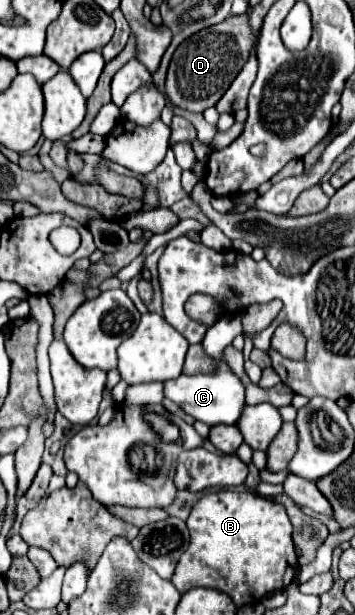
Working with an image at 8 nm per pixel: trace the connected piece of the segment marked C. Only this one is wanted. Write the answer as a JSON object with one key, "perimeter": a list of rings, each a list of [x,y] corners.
{"perimeter":[[[221,365],[219,371],[215,373],[197,373],[197,375],[181,375],[177,379],[171,379],[163,383],[163,395],[177,403],[187,415],[191,415],[197,421],[211,425],[235,425],[243,405],[245,405],[245,389],[243,383],[235,377],[235,373],[227,367]]]}

